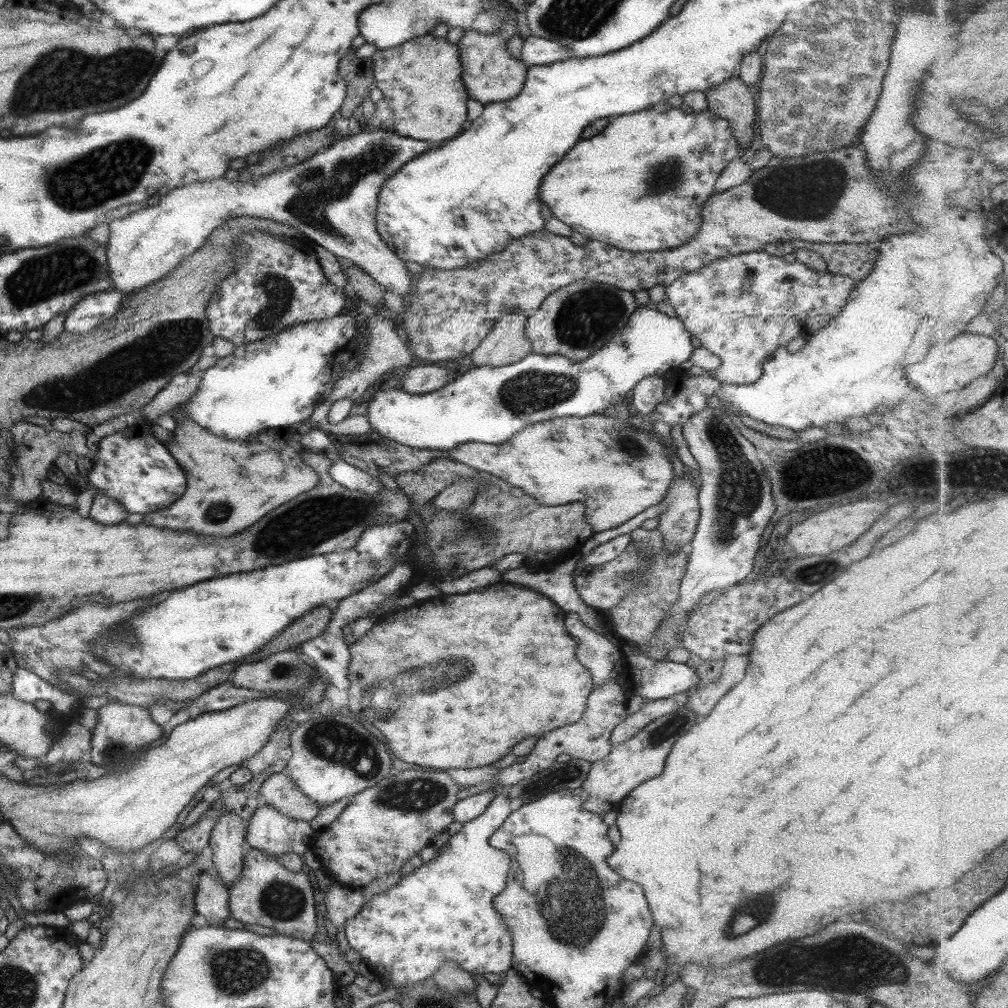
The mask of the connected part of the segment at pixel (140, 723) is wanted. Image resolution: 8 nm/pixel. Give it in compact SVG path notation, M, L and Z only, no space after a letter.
M115 700L96 709L97 719L90 732L90 762L97 766L105 766L110 772L127 770L127 766L145 750L147 744L161 736L162 727L151 719L147 706L131 706Z

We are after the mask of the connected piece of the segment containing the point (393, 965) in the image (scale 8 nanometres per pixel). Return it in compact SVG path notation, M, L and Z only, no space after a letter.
M495 792L485 811L475 819L463 823L460 832L453 834L444 848L436 848L433 859L401 878L385 892L373 895L361 905L353 918L345 921L347 943L367 962L368 969L384 987L395 988L401 984L423 982L443 962L457 962L457 966L470 975L481 974L490 978L511 970L511 933L492 905L493 898L505 887L509 857L492 848L488 844L488 838L518 805L505 794Z

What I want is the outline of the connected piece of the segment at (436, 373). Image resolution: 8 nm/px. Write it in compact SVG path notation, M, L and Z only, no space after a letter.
M417 366L405 368L403 390L408 394L428 394L439 390L447 382L447 370L437 366Z

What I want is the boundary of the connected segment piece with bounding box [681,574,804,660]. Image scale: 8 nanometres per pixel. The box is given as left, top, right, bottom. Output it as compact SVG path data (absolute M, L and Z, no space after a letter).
M782 574L747 576L737 585L722 589L713 601L693 611L686 622L687 627L681 633L682 647L701 660L722 660L727 655L747 655L751 651L753 633L769 617L801 602L803 598L793 583Z

